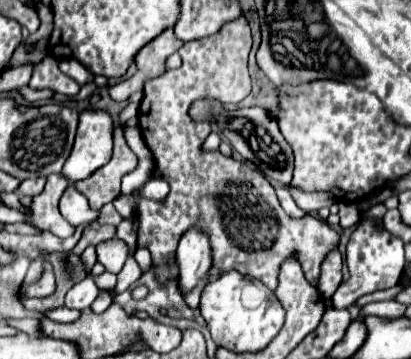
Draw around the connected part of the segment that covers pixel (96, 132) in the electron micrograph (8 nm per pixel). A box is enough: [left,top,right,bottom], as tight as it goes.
[62,110,114,182]

